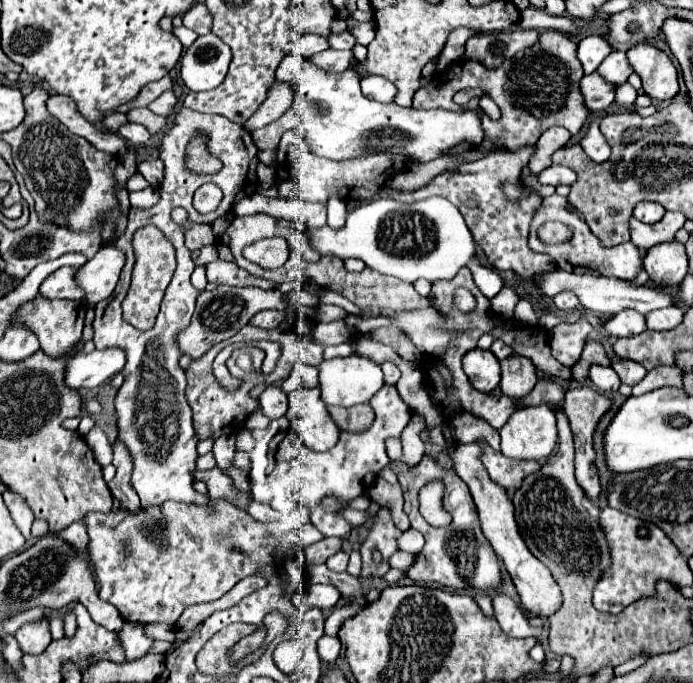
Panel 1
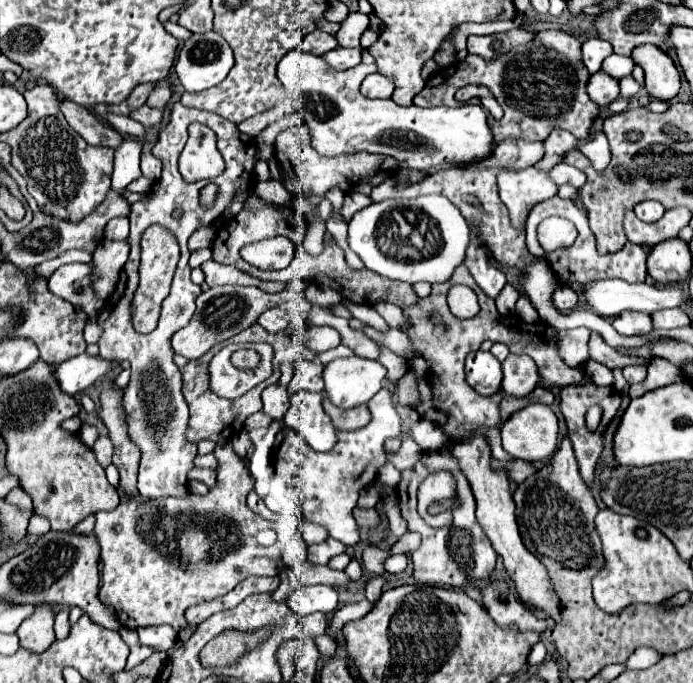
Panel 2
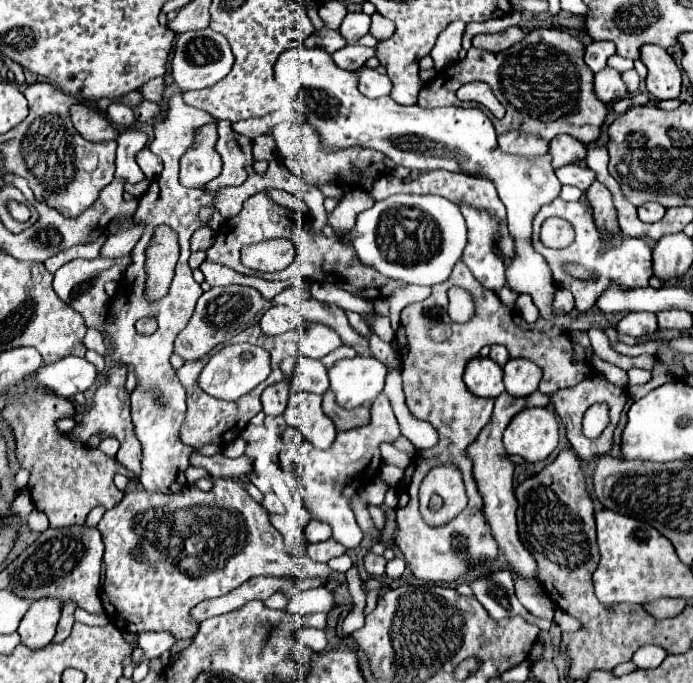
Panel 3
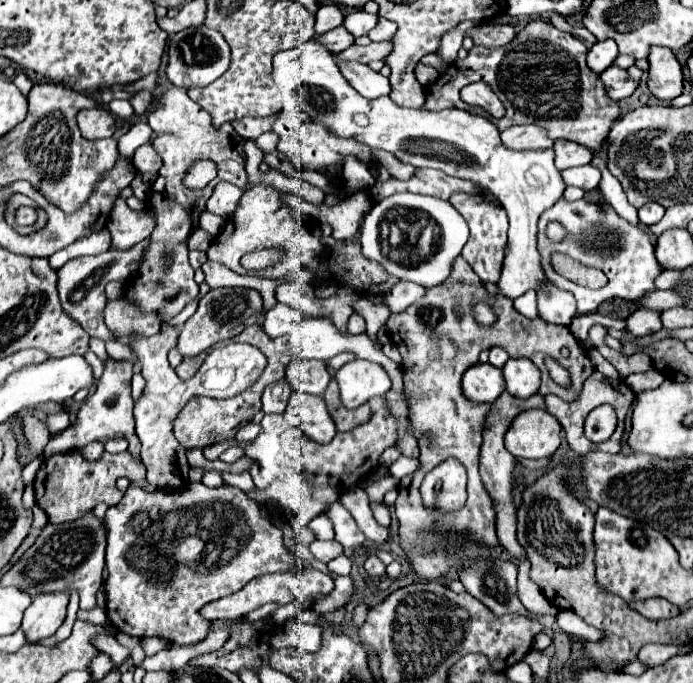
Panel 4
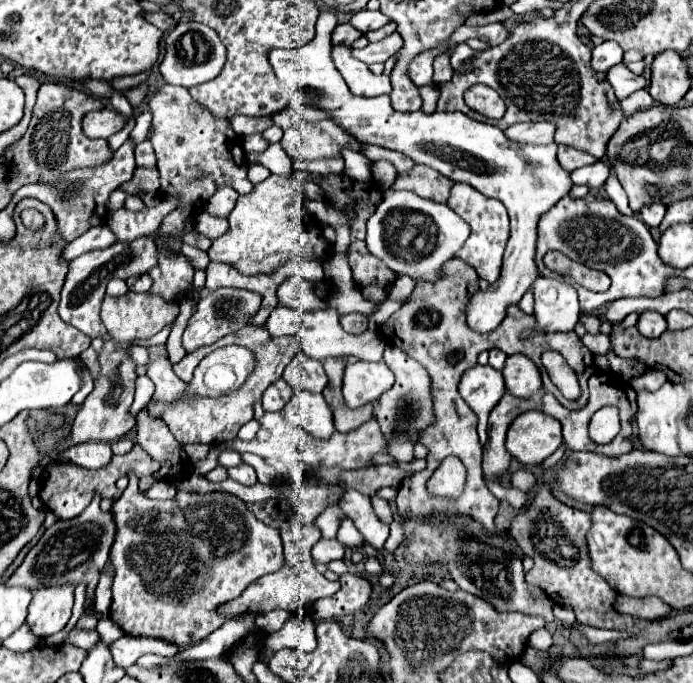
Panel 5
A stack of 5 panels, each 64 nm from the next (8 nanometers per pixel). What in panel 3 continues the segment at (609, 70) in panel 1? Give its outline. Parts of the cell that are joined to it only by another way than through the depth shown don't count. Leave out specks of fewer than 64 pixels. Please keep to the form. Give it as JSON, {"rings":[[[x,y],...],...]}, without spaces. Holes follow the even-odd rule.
{"rings":[[[614,54],[614,56],[610,56],[610,58],[608,58],[608,66],[610,66],[610,68],[614,68],[614,70],[618,70],[618,72],[622,74],[622,72],[626,72],[626,70],[630,70],[630,68],[632,68],[632,60],[630,60],[630,58],[622,58],[622,56]]]}

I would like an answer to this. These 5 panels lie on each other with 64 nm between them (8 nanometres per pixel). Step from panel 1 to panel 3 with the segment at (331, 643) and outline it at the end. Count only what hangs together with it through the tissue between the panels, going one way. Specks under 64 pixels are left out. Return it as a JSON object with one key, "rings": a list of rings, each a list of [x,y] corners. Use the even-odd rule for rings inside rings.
{"rings":[[[302,626],[302,628],[296,632],[296,640],[298,640],[302,646],[312,648],[314,652],[324,652],[324,650],[328,650],[328,638],[326,638],[324,630],[314,630],[314,628]]]}

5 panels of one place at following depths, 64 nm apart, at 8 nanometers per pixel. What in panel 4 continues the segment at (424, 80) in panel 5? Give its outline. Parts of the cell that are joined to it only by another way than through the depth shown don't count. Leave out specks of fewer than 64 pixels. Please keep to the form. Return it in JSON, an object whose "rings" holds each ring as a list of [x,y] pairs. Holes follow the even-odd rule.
{"rings":[[[418,64],[416,66],[416,78],[420,80],[422,86],[432,84],[432,80],[436,80],[436,76],[438,76],[438,70],[434,70],[430,66],[424,66],[424,64]]]}

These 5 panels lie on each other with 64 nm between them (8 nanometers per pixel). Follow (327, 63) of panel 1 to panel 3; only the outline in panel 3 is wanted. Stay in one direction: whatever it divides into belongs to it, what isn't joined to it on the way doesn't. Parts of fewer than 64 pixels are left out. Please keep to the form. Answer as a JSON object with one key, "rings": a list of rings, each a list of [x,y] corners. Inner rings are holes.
{"rings":[[[344,46],[336,52],[332,52],[332,60],[336,66],[344,68],[344,70],[356,70],[360,66],[364,66],[364,62],[374,56],[374,48],[366,48],[366,46]]]}

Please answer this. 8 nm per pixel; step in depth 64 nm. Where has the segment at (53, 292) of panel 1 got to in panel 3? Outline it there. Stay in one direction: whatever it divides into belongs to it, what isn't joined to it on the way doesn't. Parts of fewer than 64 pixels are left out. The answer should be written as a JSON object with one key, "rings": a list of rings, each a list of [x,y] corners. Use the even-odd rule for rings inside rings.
{"rings":[[[126,256],[124,260],[104,260],[104,258],[72,260],[56,270],[54,282],[52,282],[54,292],[60,296],[62,302],[66,302],[68,306],[72,306],[76,312],[82,314],[86,326],[94,326],[98,330],[104,330],[104,318],[106,318],[106,308],[108,308],[104,284],[110,280],[118,280],[124,274],[128,260],[130,260],[130,256]]]}

